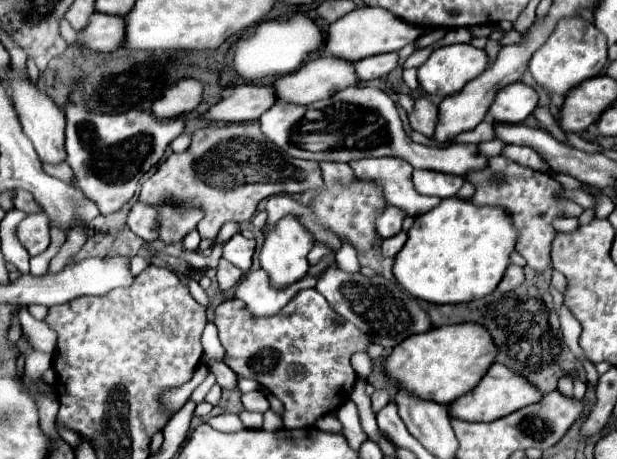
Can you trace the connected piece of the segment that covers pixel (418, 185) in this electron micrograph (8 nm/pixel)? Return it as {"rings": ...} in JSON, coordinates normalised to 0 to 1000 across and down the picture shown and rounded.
{"rings":[[[669,373],[669,403],[686,425],[702,425],[712,434],[734,429],[747,412],[754,386],[724,381],[712,373]]]}

